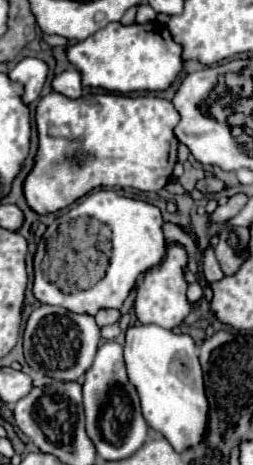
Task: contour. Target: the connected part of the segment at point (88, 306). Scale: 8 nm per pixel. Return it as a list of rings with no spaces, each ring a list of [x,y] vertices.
[[[93,190],[93,194],[87,194],[85,198],[81,198],[65,214],[65,218],[75,218],[75,216],[91,216],[91,218],[97,218],[99,222],[103,222],[103,224],[107,224],[111,228],[113,252],[111,252],[109,268],[107,268],[105,276],[95,286],[91,286],[89,290],[63,292],[53,280],[46,278],[41,270],[40,265],[46,253],[46,241],[51,234],[50,232],[46,232],[38,244],[33,260],[33,294],[35,294],[37,300],[41,300],[45,304],[63,306],[63,308],[67,308],[71,312],[87,312],[91,316],[95,316],[101,308],[121,308],[123,302],[125,302],[125,298],[129,296],[131,288],[135,286],[137,278],[141,276],[141,272],[145,272],[149,266],[155,266],[155,264],[159,264],[163,260],[165,236],[163,236],[161,210],[157,206],[147,204],[147,202],[141,202],[141,200],[117,196],[113,190]]]

